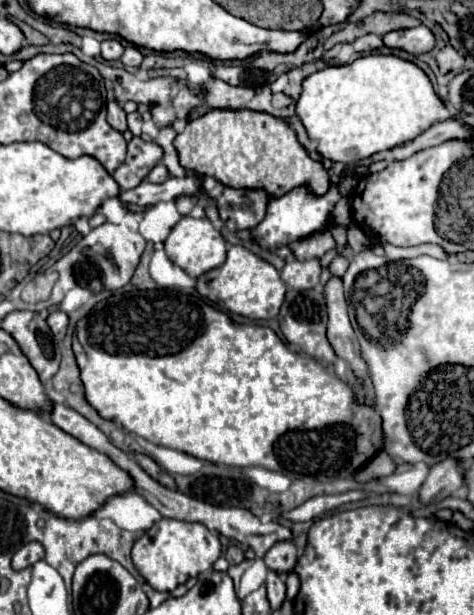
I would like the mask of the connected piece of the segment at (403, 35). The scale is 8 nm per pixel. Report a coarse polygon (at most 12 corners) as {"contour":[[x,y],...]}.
{"contour":[[424,24],[392,30],[384,36],[388,48],[424,54],[436,38]]}

